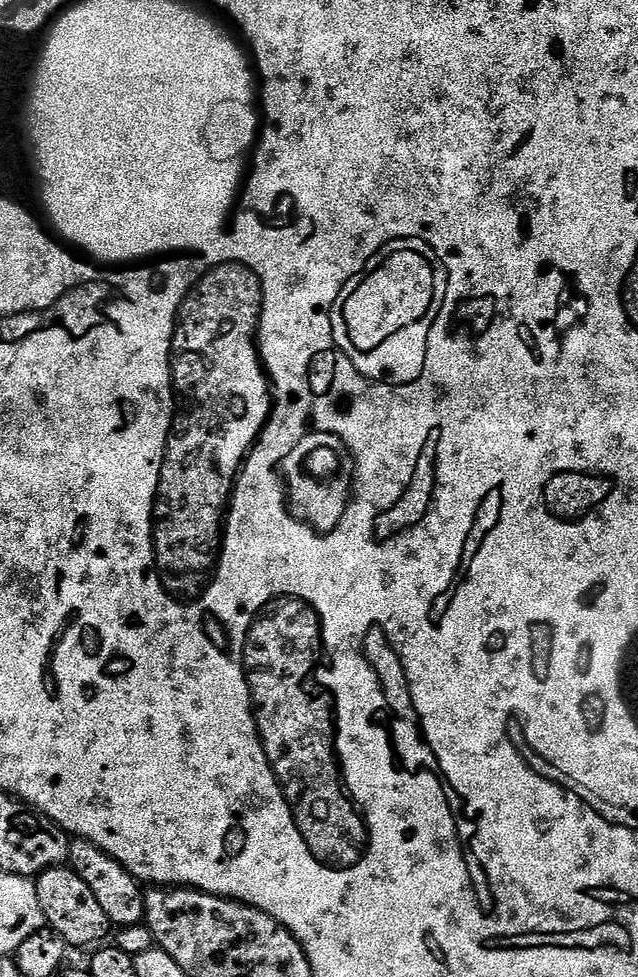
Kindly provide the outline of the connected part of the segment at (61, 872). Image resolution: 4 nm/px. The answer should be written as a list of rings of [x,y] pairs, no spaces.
[[[61,866],[51,868],[41,872],[35,877],[36,893],[38,902],[44,911],[44,919],[47,927],[66,941],[73,949],[100,946],[110,931],[110,925],[106,918],[106,913],[102,910],[102,905],[98,903],[98,898],[94,898],[90,886],[82,882],[82,878],[77,874],[76,869],[71,866]]]

